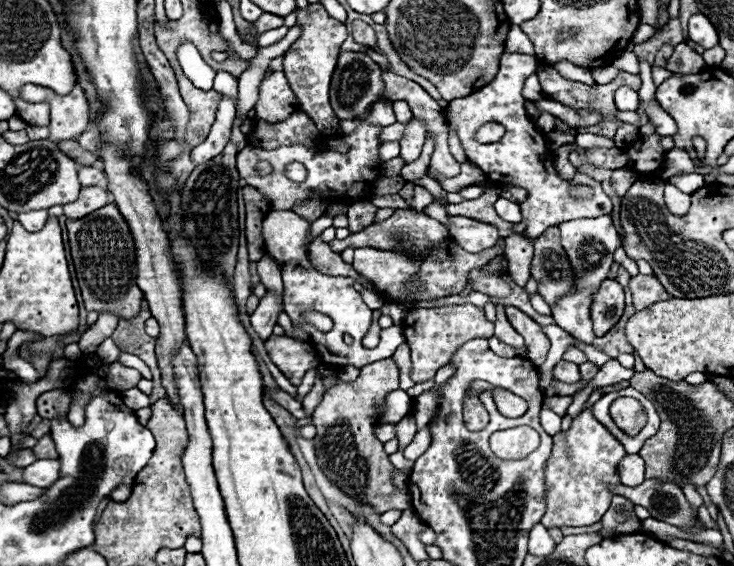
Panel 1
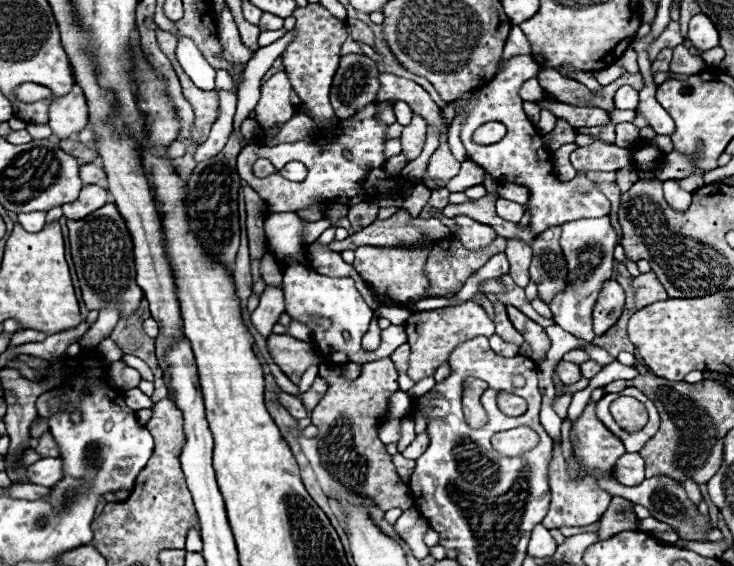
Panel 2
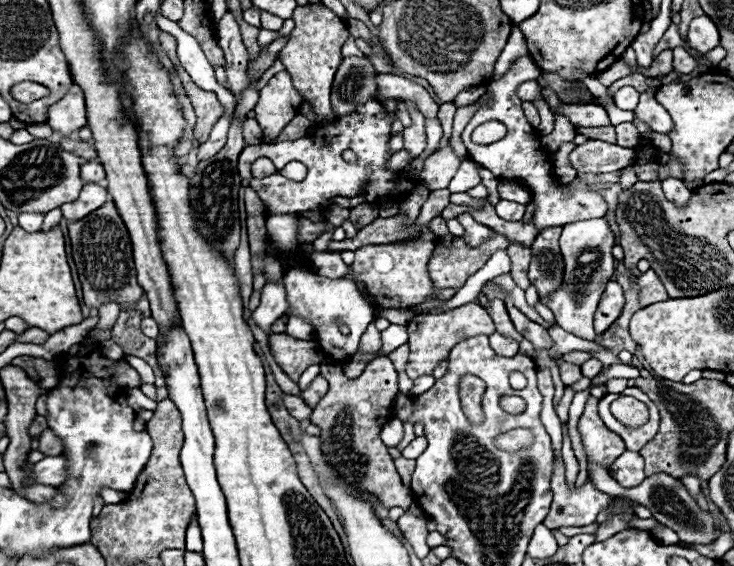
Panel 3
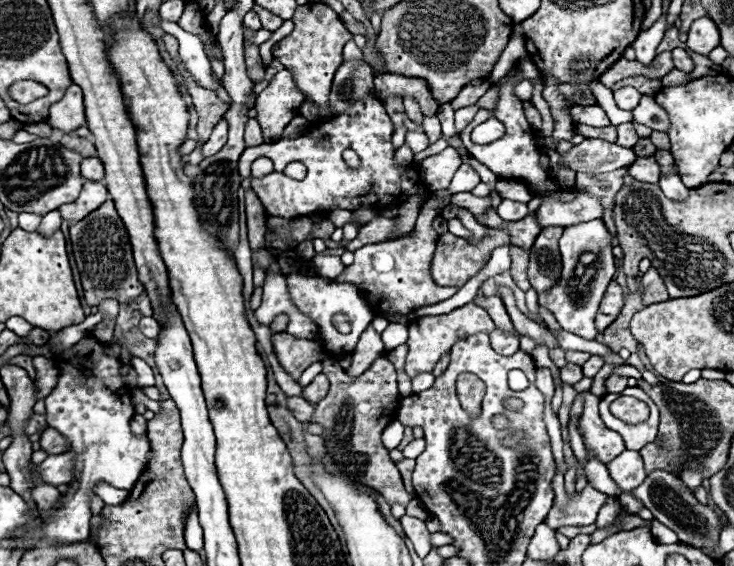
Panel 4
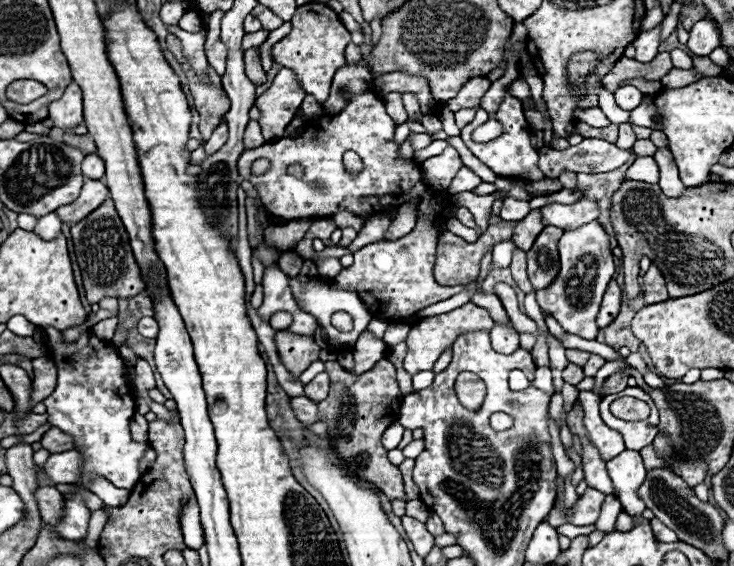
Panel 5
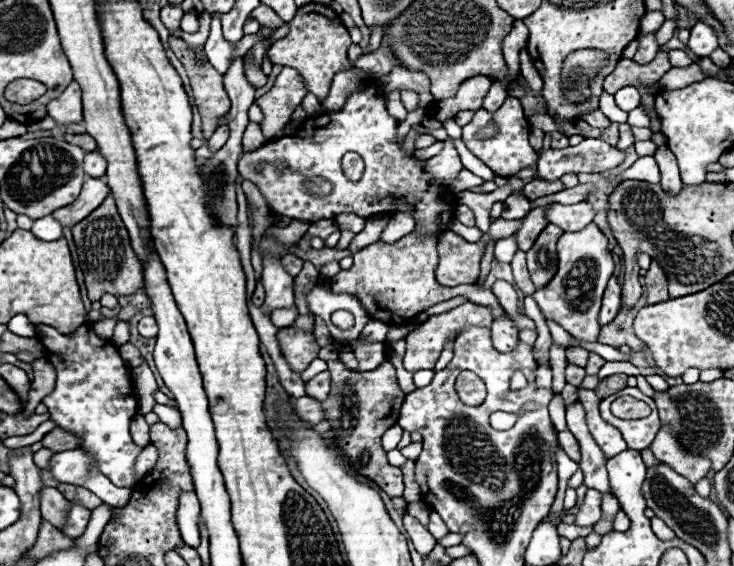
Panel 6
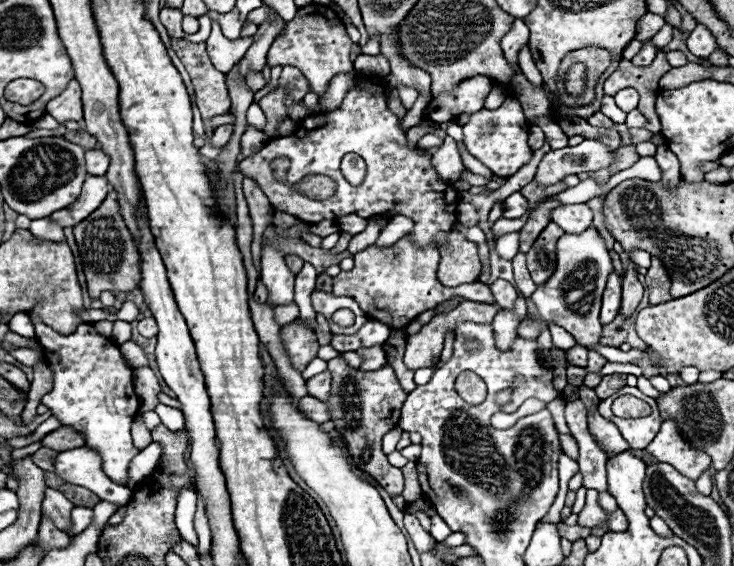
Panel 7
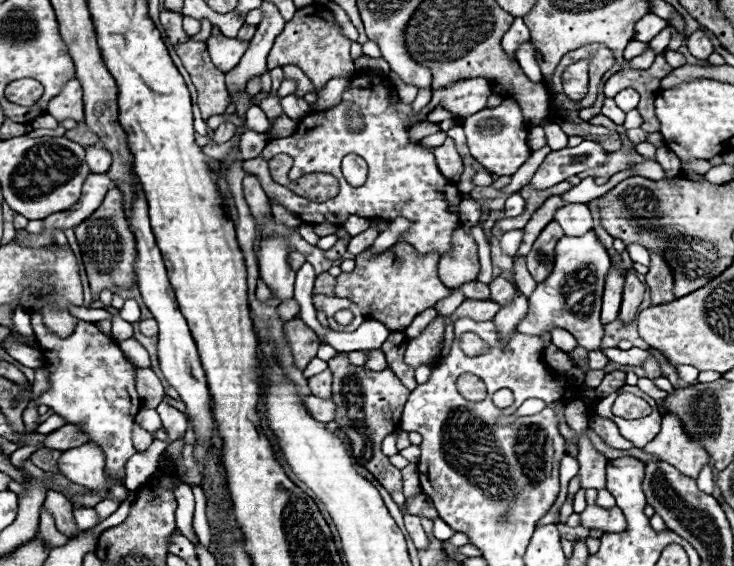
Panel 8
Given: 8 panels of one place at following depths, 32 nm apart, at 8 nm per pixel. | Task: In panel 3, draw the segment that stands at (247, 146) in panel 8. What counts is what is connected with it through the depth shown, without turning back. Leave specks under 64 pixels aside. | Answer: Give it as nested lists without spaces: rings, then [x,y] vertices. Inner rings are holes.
[[[254,118],[244,120],[242,134],[244,134],[246,144],[260,144],[260,140],[262,140],[262,130],[260,130],[260,126],[258,126],[258,122]]]

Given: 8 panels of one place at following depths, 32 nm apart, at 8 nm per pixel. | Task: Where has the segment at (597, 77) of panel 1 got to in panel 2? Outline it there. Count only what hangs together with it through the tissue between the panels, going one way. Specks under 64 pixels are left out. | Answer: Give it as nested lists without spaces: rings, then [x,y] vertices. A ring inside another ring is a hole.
[[[614,63],[611,66],[593,72],[593,75],[602,86],[606,86],[624,73],[626,73],[626,70],[624,70],[624,68],[618,64]]]

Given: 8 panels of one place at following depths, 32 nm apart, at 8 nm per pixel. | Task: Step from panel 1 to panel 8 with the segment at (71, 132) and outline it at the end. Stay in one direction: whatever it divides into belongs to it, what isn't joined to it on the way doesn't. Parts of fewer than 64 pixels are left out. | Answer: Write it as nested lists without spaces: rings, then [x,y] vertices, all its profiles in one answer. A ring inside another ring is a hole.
[[[32,78],[14,80],[6,88],[6,98],[20,106],[32,106],[40,96],[42,96],[42,84]],[[72,78],[64,90],[54,96],[48,104],[48,114],[52,114],[58,122],[64,122],[68,118],[82,122],[84,120],[84,104],[82,104],[82,88],[76,78]]]

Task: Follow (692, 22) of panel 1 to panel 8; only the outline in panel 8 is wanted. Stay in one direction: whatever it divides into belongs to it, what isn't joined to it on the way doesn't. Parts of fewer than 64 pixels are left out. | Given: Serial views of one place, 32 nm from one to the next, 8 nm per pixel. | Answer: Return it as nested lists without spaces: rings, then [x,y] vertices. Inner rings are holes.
[[[702,26],[688,36],[688,50],[700,60],[708,60],[708,56],[714,52],[714,44]]]

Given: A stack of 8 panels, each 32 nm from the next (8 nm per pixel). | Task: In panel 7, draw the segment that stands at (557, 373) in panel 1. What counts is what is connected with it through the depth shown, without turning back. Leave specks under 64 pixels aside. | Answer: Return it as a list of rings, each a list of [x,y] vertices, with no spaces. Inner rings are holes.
[[[568,366],[566,368],[566,378],[568,378],[568,384],[572,384],[572,386],[582,386],[582,380],[584,380],[584,376],[586,376],[586,372],[584,372],[584,368],[580,368],[580,366]]]

